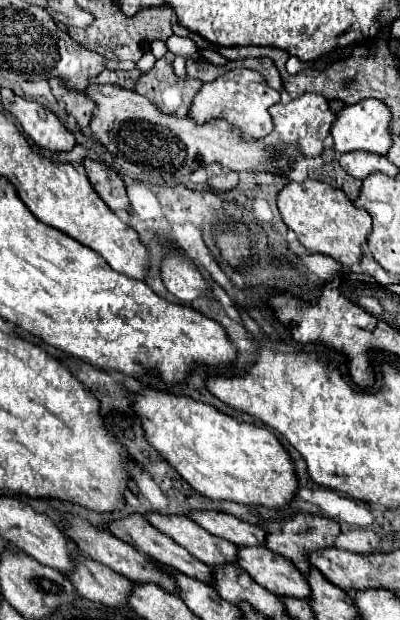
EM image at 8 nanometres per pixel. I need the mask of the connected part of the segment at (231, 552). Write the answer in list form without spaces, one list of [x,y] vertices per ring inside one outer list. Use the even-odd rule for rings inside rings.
[[[149,514],[147,520],[161,530],[163,534],[171,536],[177,544],[181,544],[189,554],[197,560],[205,562],[207,566],[225,566],[225,564],[239,564],[237,560],[237,546],[225,542],[223,538],[213,538],[205,528],[185,516],[161,516]]]

